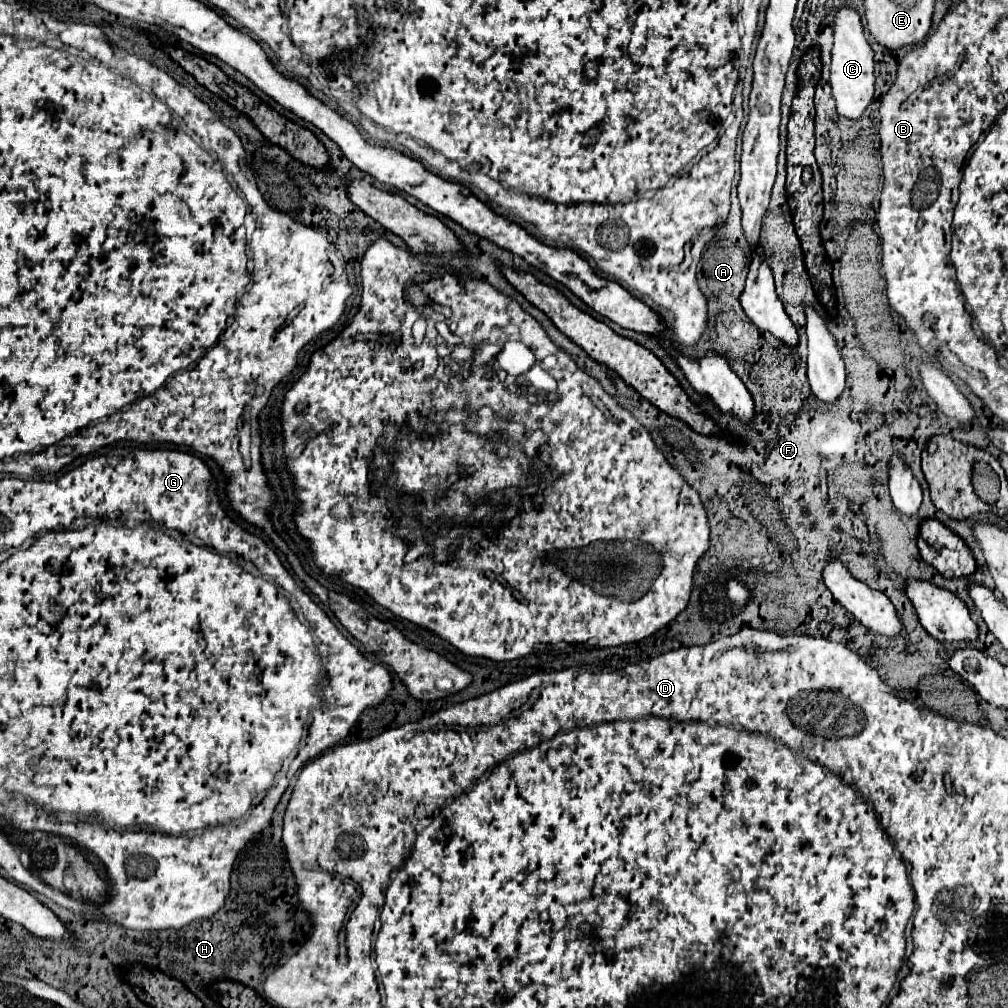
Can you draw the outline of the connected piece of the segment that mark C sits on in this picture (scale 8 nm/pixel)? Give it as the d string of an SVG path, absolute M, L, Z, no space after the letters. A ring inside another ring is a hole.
M841 4L833 20L833 50L831 50L831 88L837 102L837 112L845 118L859 118L875 94L873 50L865 38L857 8Z

